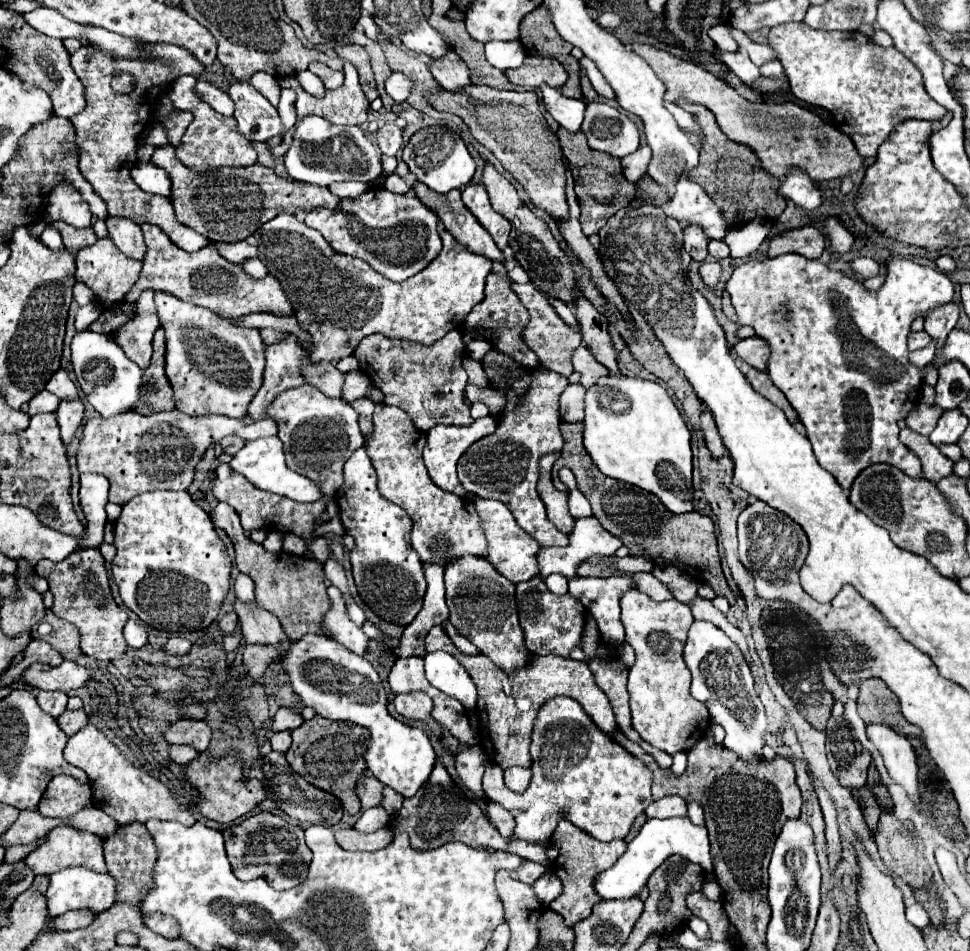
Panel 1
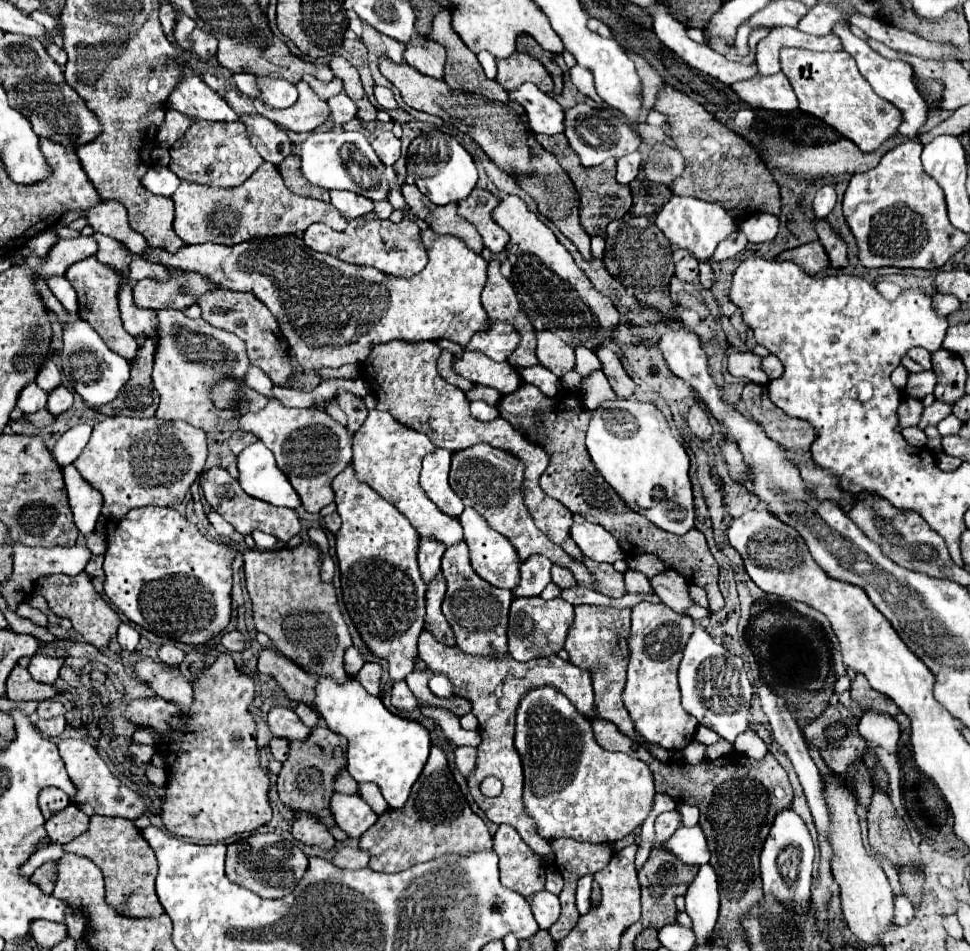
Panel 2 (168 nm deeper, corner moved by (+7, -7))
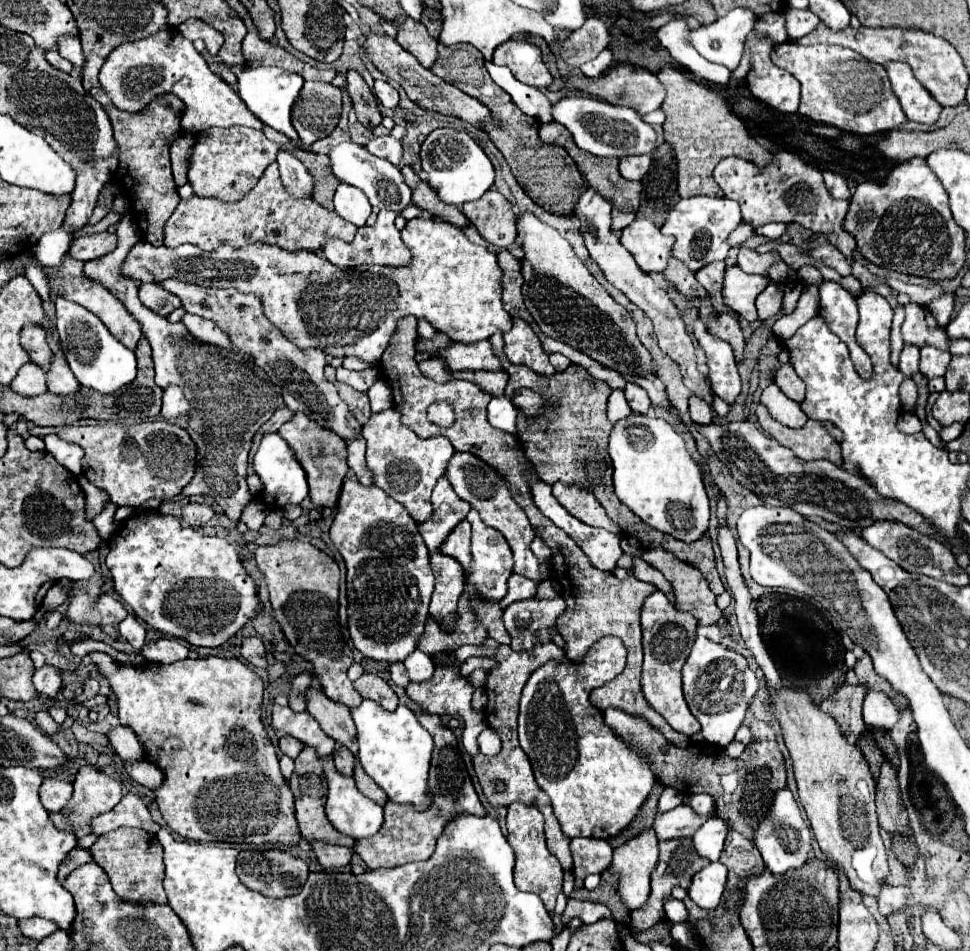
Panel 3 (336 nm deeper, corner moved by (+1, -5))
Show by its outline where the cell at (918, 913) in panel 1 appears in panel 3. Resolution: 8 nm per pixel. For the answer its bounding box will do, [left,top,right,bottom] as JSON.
[879,885,911,915]

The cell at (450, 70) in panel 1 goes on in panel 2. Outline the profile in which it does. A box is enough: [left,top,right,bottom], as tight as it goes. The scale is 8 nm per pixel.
[405,35,447,79]

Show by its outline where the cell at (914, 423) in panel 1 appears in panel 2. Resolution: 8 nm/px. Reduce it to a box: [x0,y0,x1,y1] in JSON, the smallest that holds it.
[917,403,951,431]

